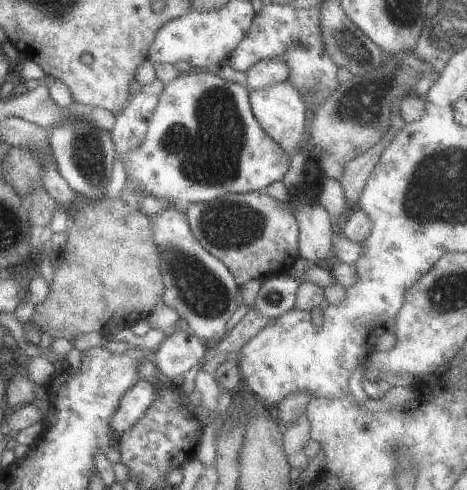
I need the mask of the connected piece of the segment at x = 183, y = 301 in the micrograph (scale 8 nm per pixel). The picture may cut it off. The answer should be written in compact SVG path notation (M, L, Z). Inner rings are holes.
M178 207L165 208L156 214L150 215L151 239L157 246L159 256L159 269L163 278L164 292L162 302L170 308L174 308L180 319L187 322L187 332L196 335L209 344L216 344L228 332L226 324L232 318L240 304L237 296L239 287L226 265L212 256L194 236L186 215Z

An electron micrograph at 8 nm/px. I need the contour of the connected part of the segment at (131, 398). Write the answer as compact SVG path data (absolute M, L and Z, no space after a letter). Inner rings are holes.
M140 379L120 399L118 408L111 416L109 426L116 435L122 434L150 406L156 394L157 384L152 380Z

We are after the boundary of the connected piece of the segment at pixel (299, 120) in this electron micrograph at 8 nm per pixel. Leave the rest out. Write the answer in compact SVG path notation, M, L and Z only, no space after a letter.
M288 81L270 85L261 89L254 89L249 94L249 103L258 124L274 139L289 156L289 159L299 150L299 142L305 133L307 106L301 94Z

